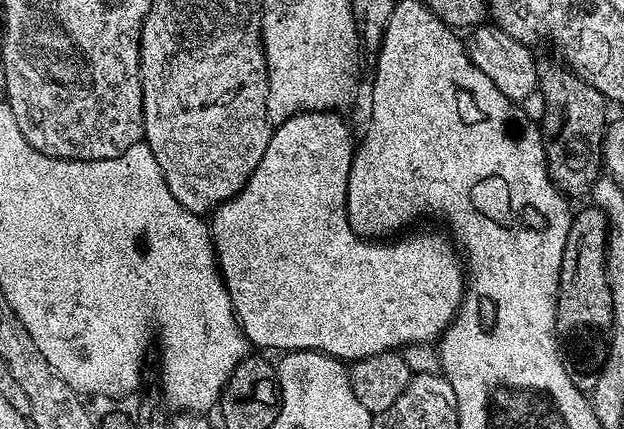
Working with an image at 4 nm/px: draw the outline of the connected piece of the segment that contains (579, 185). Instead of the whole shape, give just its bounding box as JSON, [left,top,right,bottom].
[537,62,606,196]

